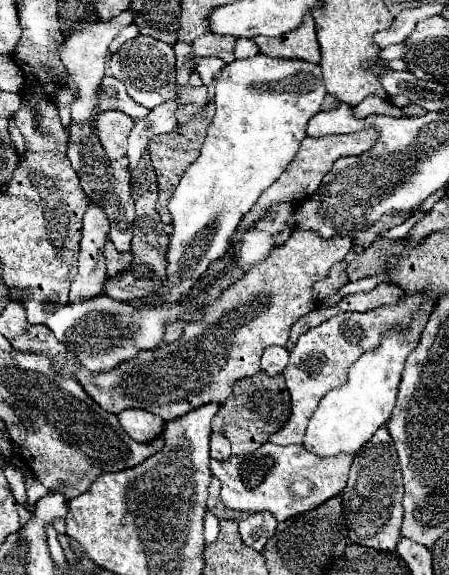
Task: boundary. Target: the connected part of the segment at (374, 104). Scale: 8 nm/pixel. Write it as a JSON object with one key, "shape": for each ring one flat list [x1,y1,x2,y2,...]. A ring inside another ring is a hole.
{"shape":[[367,96,361,104,357,104,353,108,353,116,355,118,365,118,369,114,385,114,385,116,403,116,401,108,389,104,387,100,379,98,379,96]]}

